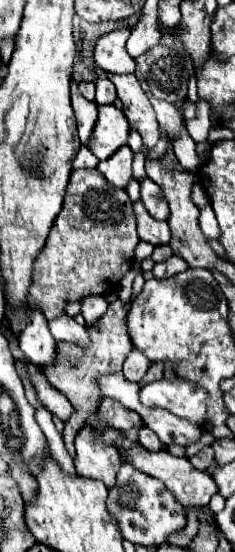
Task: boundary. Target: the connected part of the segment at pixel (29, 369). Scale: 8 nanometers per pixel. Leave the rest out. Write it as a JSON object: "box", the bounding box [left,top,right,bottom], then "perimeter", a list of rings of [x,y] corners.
{"box":[25,362,73,422],"perimeter":[[[27,362],[27,364],[25,364],[25,374],[27,374],[27,378],[31,380],[31,384],[35,386],[37,396],[39,396],[39,400],[43,402],[43,406],[45,406],[49,412],[53,412],[55,416],[59,416],[63,422],[67,422],[67,416],[69,416],[71,410],[73,410],[73,406],[69,404],[69,400],[67,400],[63,394],[59,394],[53,386],[49,386],[49,382],[45,380],[45,376],[39,372],[37,366],[31,366],[31,364]]]}

